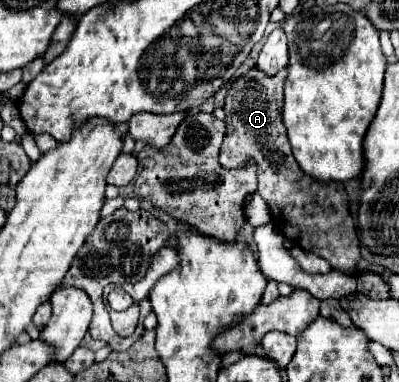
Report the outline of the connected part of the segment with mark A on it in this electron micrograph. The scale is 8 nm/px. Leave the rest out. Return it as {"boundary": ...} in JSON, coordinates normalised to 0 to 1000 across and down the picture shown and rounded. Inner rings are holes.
{"boundary":[[[629,178],[619,194],[609,194],[599,209],[584,215],[584,225],[569,241],[564,257],[564,325],[569,325],[569,351],[554,382],[549,424],[559,440],[609,440],[619,435],[624,419],[639,419],[644,435],[644,466],[649,466],[649,492],[644,503],[674,529],[684,586],[704,602],[704,613],[719,628],[734,628],[739,644],[749,644],[764,660],[784,660],[805,675],[815,675],[840,707],[860,717],[885,717],[895,707],[895,691],[905,686],[905,654],[900,654],[900,618],[895,618],[895,592],[890,576],[875,555],[870,534],[870,508],[850,476],[799,476],[769,461],[744,419],[729,403],[724,361],[714,346],[714,330],[704,319],[704,288],[694,272],[709,272],[709,215],[719,199],[719,178],[704,183],[694,199],[669,199],[649,178]]]}

